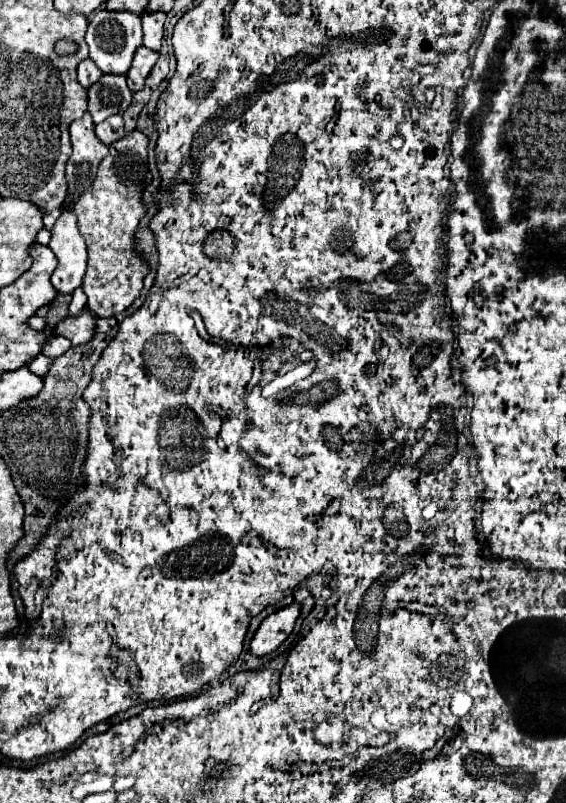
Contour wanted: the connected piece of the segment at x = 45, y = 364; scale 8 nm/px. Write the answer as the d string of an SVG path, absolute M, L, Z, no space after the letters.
M38 355L38 357L28 365L28 369L30 369L32 373L40 375L40 377L48 375L50 367L52 367L52 359L50 359L50 357L46 357L46 355Z

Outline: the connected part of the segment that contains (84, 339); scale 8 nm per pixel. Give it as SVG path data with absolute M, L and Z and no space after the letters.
M84 311L84 313L82 313L80 317L76 317L76 319L64 317L62 323L58 323L58 325L54 327L54 331L56 331L58 335L68 337L74 345L84 345L84 343L88 343L88 341L92 339L92 335L96 333L96 319L94 319L92 313L88 315L88 311Z

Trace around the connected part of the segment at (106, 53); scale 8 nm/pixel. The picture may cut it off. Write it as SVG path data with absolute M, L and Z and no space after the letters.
M100 9L90 17L86 43L90 47L90 59L102 73L126 73L132 65L134 51L142 45L142 23L140 15L130 11L106 11Z

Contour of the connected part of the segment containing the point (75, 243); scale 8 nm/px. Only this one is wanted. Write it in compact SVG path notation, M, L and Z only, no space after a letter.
M62 211L54 229L50 249L58 259L58 267L52 275L52 285L58 295L72 295L74 289L82 285L86 271L86 243L78 231L76 215L72 211Z

